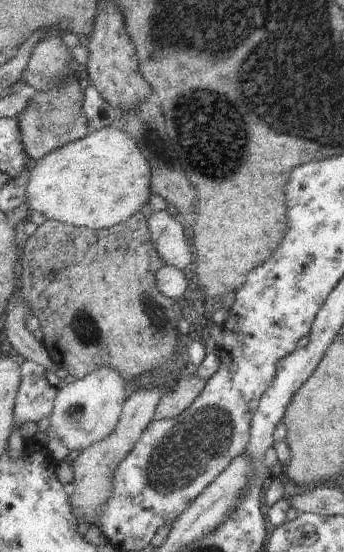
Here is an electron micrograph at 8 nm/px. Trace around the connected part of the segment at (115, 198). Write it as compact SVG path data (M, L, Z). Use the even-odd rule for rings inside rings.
M115 126L90 132L85 138L53 151L36 161L35 168L28 171L26 203L31 210L42 213L48 219L77 227L104 229L125 223L141 212L153 195L152 168L148 158L134 136Z

